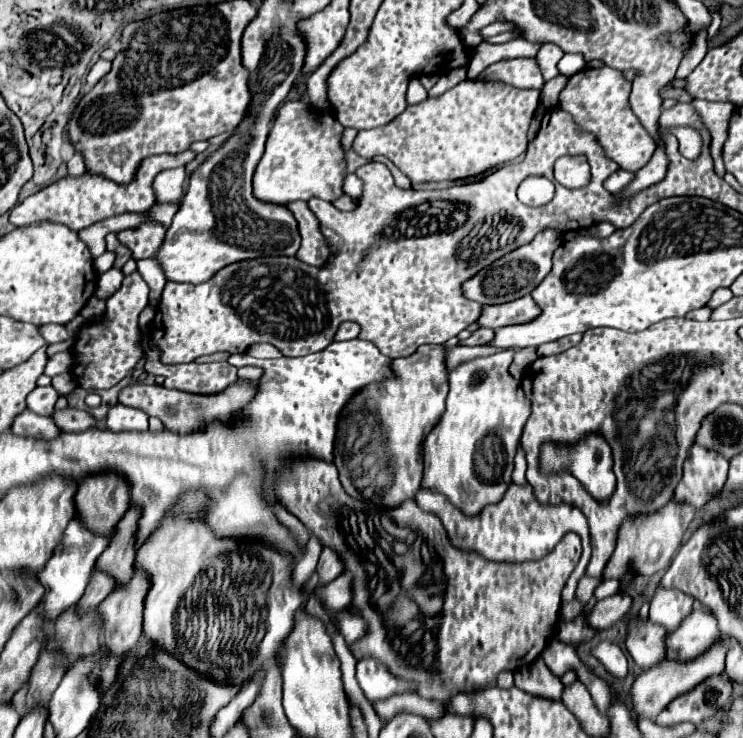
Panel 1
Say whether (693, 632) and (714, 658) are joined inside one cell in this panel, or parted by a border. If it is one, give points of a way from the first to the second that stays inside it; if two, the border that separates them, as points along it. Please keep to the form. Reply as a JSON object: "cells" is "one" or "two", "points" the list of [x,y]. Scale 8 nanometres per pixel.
{"cells":"two","points":[[666,658],[681,661],[694,660],[695,657],[709,650],[723,637]]}

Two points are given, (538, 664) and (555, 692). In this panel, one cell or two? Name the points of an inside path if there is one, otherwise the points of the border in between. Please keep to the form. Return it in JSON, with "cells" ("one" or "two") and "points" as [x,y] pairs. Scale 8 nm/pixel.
{"cells":"one","points":[[545,678]]}

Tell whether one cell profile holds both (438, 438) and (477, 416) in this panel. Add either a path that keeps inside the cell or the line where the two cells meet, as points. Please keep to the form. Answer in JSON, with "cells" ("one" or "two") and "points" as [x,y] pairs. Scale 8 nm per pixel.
{"cells":"one","points":[[459,437]]}

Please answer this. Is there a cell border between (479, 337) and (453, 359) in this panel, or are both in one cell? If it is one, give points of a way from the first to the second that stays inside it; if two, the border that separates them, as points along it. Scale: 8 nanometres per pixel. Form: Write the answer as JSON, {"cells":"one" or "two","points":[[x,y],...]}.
{"cells":"two","points":[[461,340],[460,345],[468,345],[470,347],[488,345]]}

